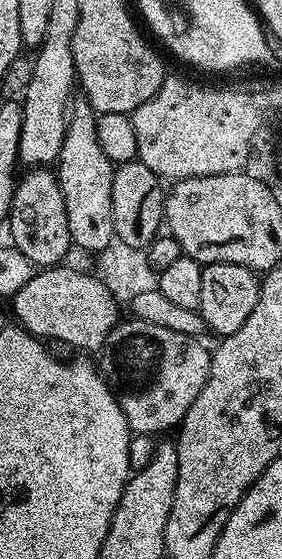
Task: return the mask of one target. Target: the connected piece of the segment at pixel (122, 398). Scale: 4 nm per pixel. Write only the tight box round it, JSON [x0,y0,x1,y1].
[105,317,211,436]

